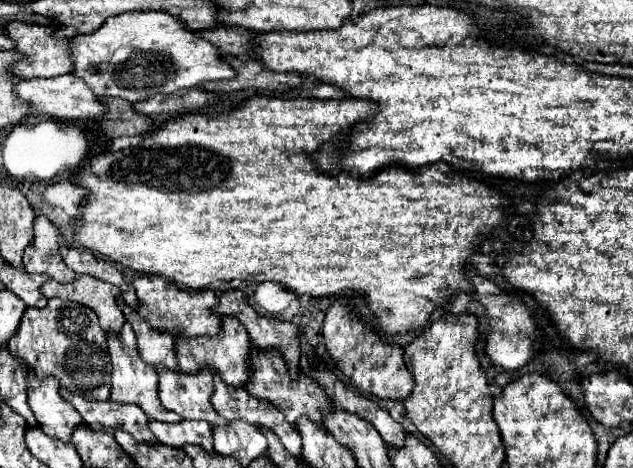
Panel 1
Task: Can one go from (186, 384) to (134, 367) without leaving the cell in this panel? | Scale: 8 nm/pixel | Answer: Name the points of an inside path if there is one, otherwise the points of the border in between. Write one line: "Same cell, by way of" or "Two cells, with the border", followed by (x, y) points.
Two cells, with the border (155, 367), (158, 374), (158, 399), (167, 410), (178, 414), (182, 419)

